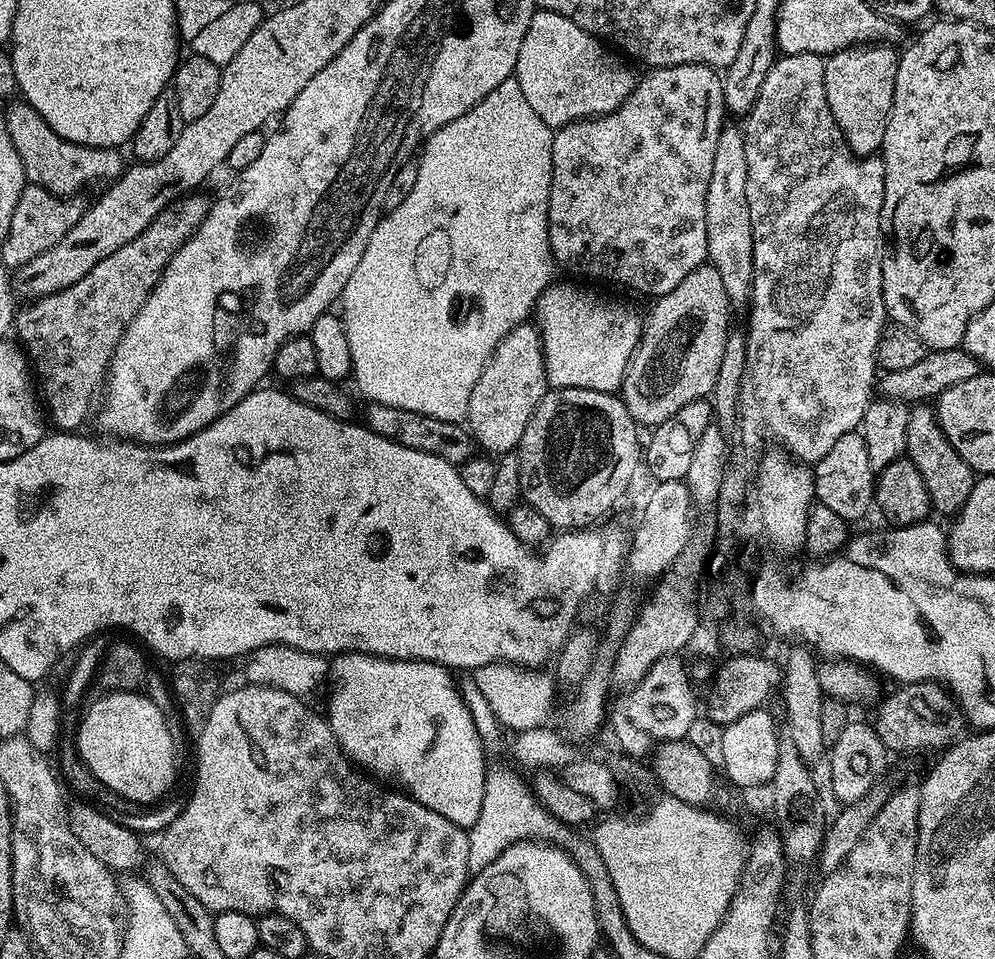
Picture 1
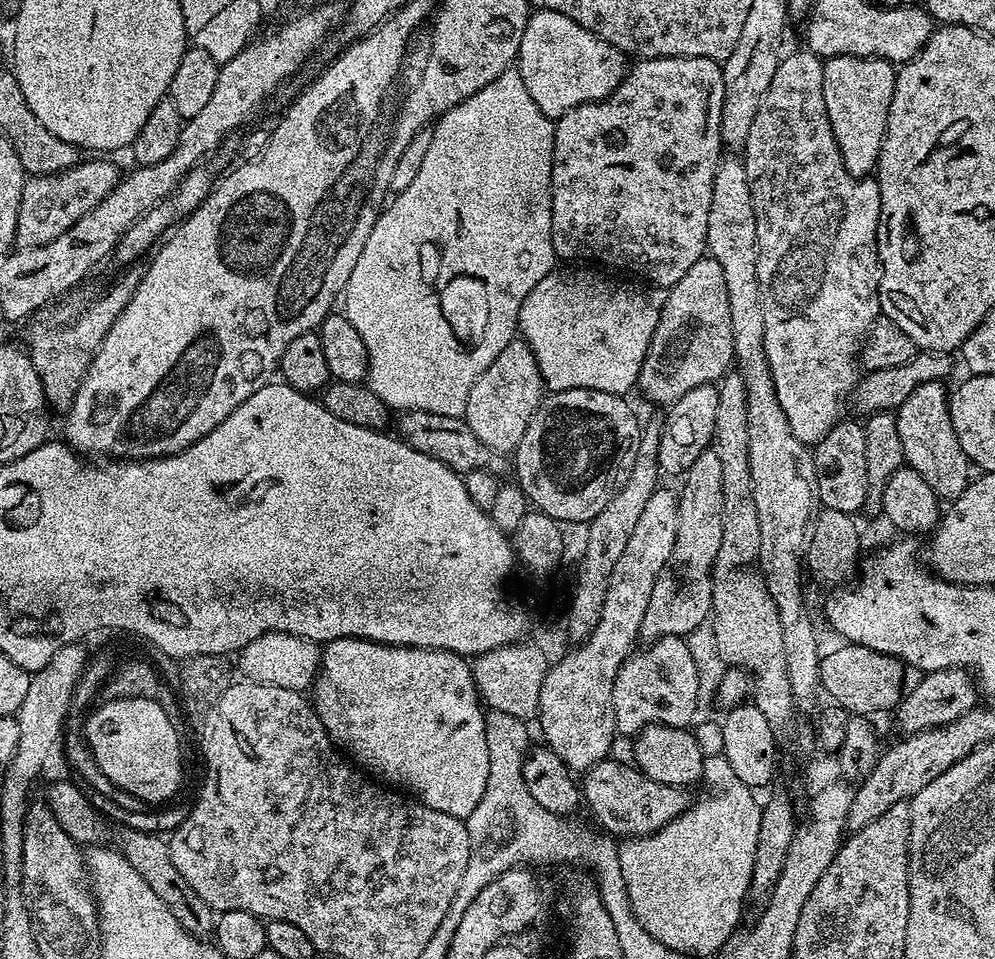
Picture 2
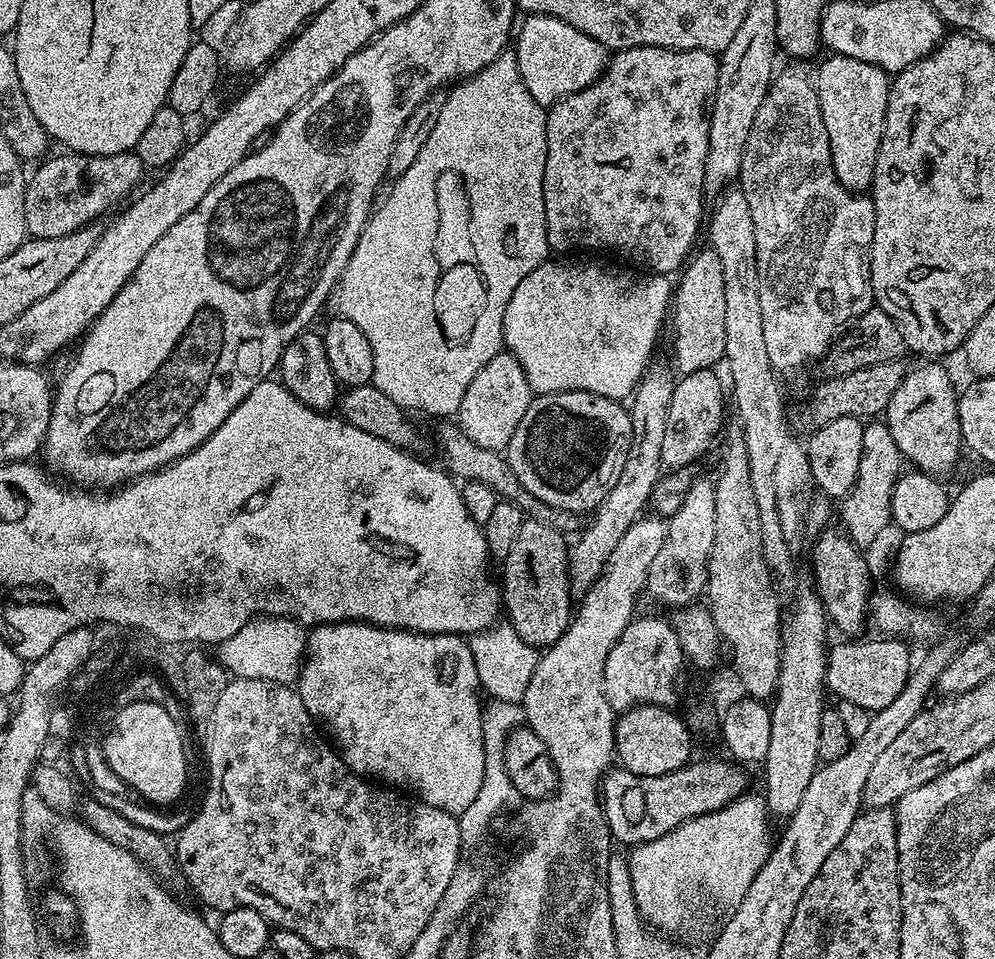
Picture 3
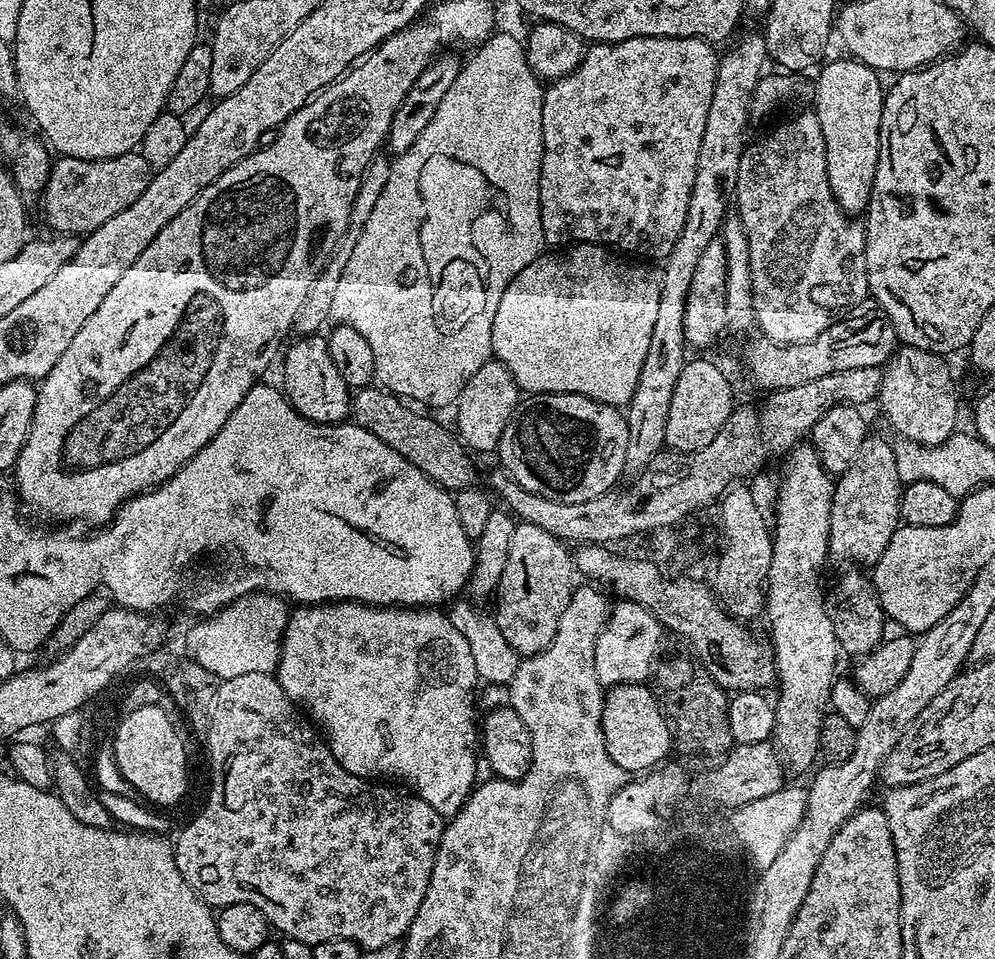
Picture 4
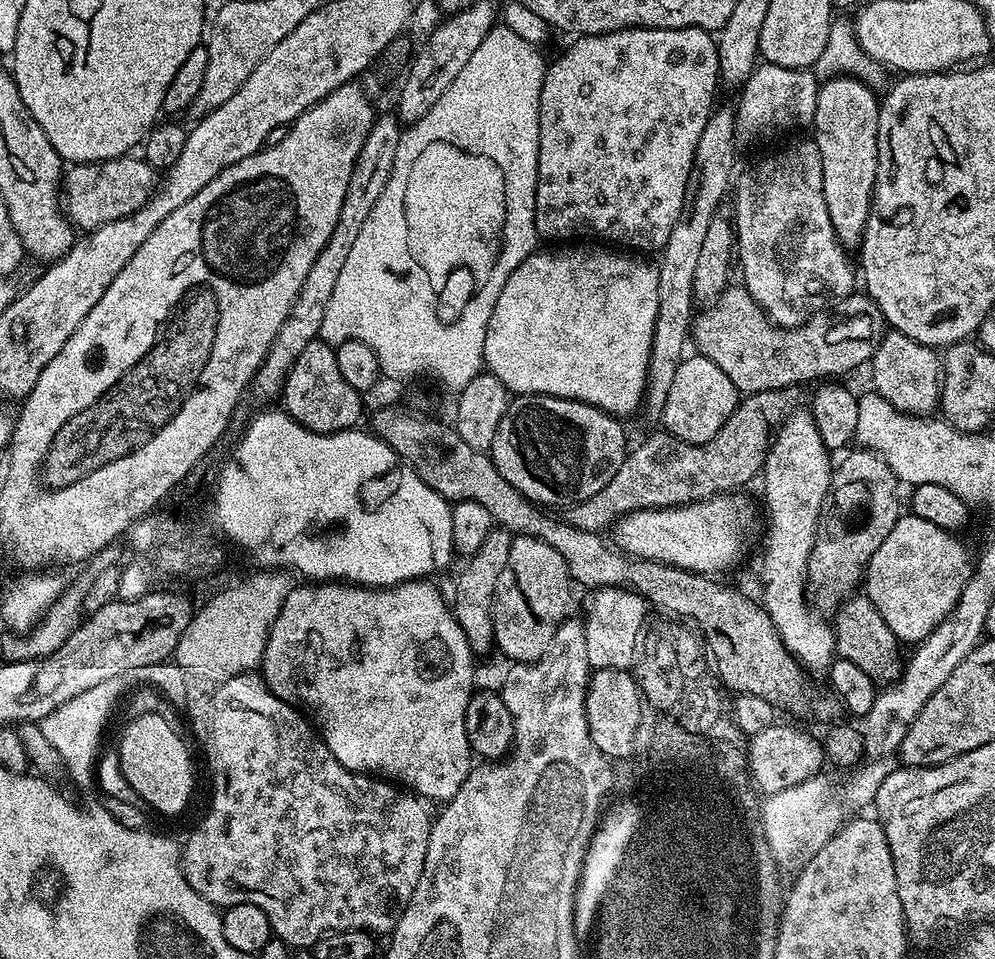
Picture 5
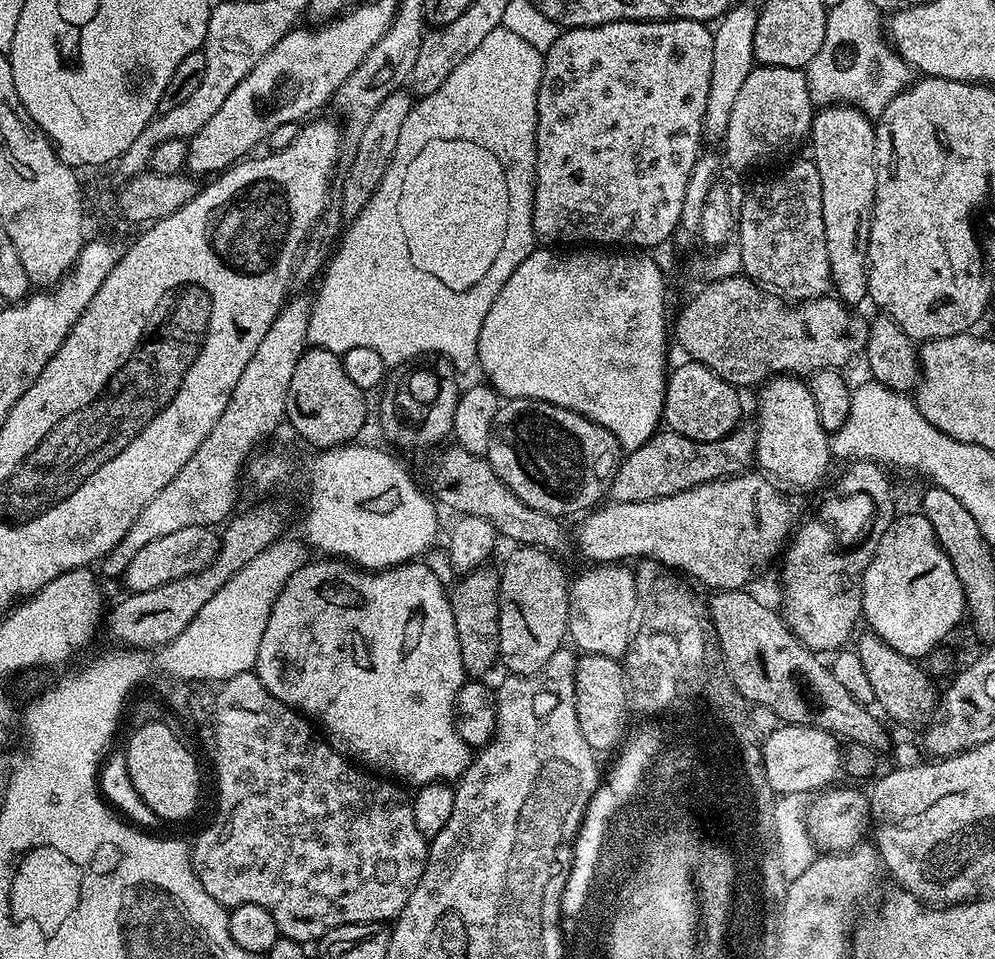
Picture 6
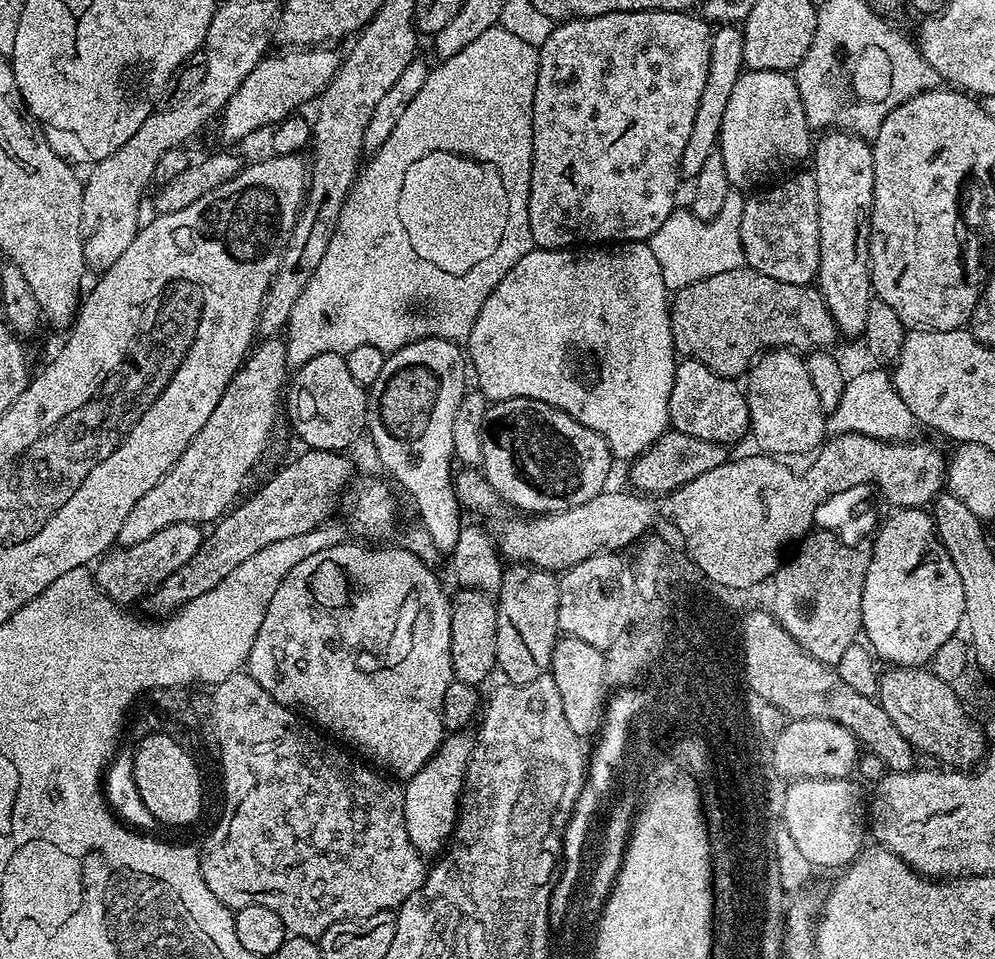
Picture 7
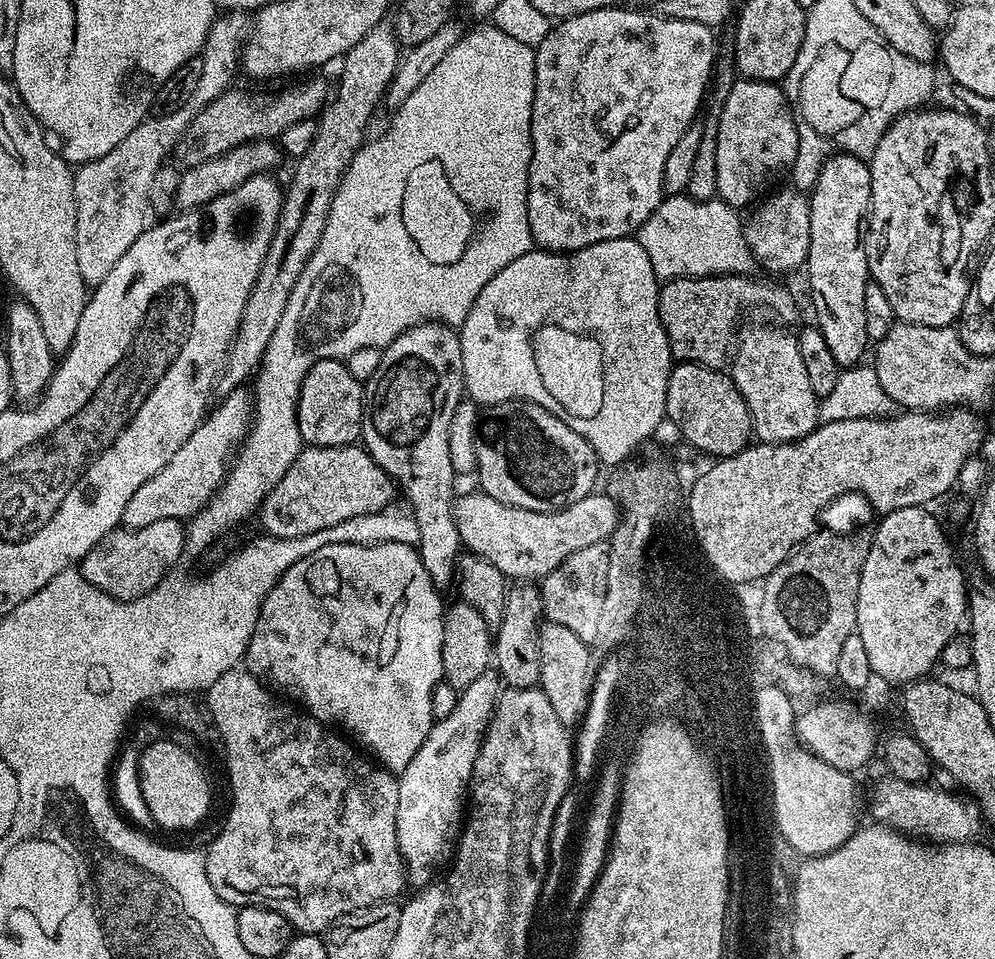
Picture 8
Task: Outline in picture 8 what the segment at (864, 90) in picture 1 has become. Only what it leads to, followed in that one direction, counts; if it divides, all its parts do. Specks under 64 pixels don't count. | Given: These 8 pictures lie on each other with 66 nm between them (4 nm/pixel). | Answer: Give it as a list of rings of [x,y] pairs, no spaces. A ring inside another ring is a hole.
[[[833,154],[829,156],[828,161],[822,166],[822,170],[816,179],[816,185],[810,190],[810,250],[808,251],[808,262],[806,273],[808,272],[808,292],[812,295],[812,308],[816,311],[815,327],[819,328],[822,338],[826,340],[826,346],[829,347],[830,354],[834,356],[834,362],[841,366],[859,365],[865,358],[864,351],[870,348],[868,331],[866,330],[866,304],[870,300],[868,284],[870,288],[870,273],[868,270],[868,246],[866,243],[866,229],[868,226],[868,213],[872,206],[872,169],[859,156],[850,156],[847,154]]]

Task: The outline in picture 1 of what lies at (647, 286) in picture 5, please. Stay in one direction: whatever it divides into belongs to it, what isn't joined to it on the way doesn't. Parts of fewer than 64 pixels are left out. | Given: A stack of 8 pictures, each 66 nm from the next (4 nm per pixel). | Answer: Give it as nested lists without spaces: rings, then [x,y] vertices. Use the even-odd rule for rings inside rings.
[[[549,284],[534,309],[534,323],[542,338],[549,385],[553,389],[589,388],[615,393],[623,385],[628,364],[640,344],[644,321],[643,315],[639,316],[620,300],[607,300],[576,284]]]

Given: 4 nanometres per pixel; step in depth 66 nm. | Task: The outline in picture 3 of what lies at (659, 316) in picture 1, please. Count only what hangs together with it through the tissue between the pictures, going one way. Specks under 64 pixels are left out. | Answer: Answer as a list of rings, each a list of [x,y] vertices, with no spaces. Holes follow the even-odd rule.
[[[711,246],[702,248],[684,266],[670,305],[672,360],[676,363],[675,371],[680,374],[711,369],[716,366],[712,364],[724,360],[726,350],[726,293],[722,261]]]

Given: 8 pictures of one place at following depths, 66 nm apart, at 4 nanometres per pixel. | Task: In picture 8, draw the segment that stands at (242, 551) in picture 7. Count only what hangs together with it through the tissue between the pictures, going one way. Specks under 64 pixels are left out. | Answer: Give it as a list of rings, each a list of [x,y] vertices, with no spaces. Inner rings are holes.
[[[356,444],[333,448],[304,446],[260,503],[258,517],[267,535],[298,539],[325,532],[348,518],[383,512],[395,496],[398,496],[397,485],[376,465],[367,448]]]

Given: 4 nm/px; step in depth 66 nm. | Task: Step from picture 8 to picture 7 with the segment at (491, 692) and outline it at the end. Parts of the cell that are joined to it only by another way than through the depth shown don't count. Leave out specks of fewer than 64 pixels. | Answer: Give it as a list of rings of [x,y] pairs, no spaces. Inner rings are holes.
[[[468,730],[453,731],[445,735],[426,766],[422,766],[422,770],[418,770],[403,785],[406,834],[410,834],[410,842],[414,842],[421,854],[439,853],[452,835],[460,811],[460,795],[464,792],[464,775],[472,757],[473,743],[473,733]]]

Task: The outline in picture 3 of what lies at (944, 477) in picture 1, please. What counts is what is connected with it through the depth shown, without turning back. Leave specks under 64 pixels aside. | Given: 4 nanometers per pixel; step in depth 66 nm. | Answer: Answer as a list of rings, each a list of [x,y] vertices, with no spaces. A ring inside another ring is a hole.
[[[920,362],[916,369],[905,371],[904,380],[894,390],[894,398],[890,398],[890,406],[886,413],[886,423],[890,434],[894,434],[894,442],[901,456],[909,465],[930,476],[944,478],[944,475],[960,460],[962,441],[960,439],[960,423],[958,422],[958,388],[952,385],[952,376],[940,362]]]

